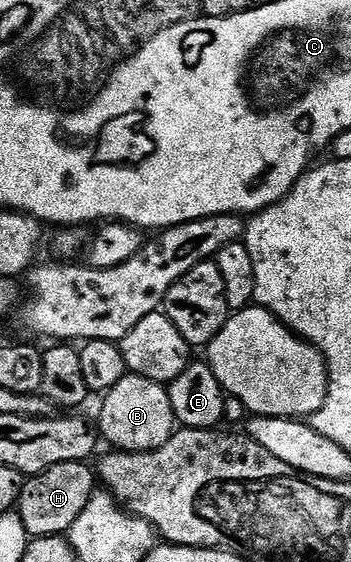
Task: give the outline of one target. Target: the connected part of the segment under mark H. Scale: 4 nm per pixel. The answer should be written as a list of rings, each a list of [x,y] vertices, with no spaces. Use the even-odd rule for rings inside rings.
[[[88,462],[60,463],[41,475],[30,478],[27,486],[21,493],[19,514],[25,522],[30,536],[44,537],[47,535],[64,536],[71,525],[87,509],[91,497],[95,493],[95,471],[89,468]]]

